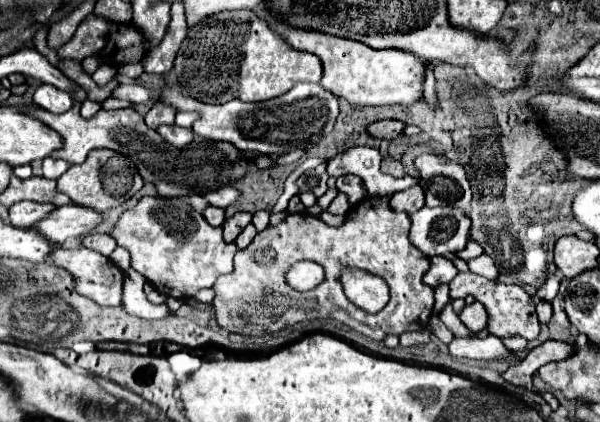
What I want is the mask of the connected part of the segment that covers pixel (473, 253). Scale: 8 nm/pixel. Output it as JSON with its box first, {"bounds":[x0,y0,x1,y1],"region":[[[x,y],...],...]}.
{"bounds":[455,241,483,261],"region":[[[469,241],[469,243],[467,243],[467,247],[465,247],[465,249],[461,249],[461,251],[457,251],[455,255],[457,255],[459,259],[463,259],[463,261],[469,261],[469,259],[479,257],[481,253],[483,253],[483,249],[481,249],[475,241]]]}

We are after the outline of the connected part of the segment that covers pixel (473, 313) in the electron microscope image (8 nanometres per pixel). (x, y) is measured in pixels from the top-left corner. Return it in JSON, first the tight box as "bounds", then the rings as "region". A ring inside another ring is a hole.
{"bounds":[459,301,487,333],"region":[[[478,301],[466,305],[459,313],[459,319],[473,333],[485,329],[485,325],[487,325],[487,313],[485,313],[484,306]]]}

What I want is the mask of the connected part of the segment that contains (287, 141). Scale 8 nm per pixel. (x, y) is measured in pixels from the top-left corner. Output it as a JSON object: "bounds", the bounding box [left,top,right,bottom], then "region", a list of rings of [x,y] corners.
{"bounds":[159,83,339,155],"region":[[[297,83],[291,91],[259,103],[233,99],[223,105],[205,105],[193,97],[185,97],[179,87],[163,87],[159,97],[177,107],[177,111],[199,111],[201,119],[195,121],[193,133],[205,137],[207,141],[227,141],[245,153],[261,155],[281,155],[295,149],[311,149],[333,131],[339,113],[337,97],[319,83]]]}

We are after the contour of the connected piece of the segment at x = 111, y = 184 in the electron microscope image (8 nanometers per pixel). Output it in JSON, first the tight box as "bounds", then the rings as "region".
{"bounds":[57,149,143,213],"region":[[[93,149],[81,165],[71,165],[57,179],[57,189],[61,193],[69,195],[75,205],[91,207],[91,209],[95,209],[99,213],[105,213],[105,211],[113,209],[113,207],[123,205],[141,187],[143,187],[143,179],[135,171],[133,163],[129,163],[129,159],[125,159],[121,153],[111,151],[111,149]]]}

